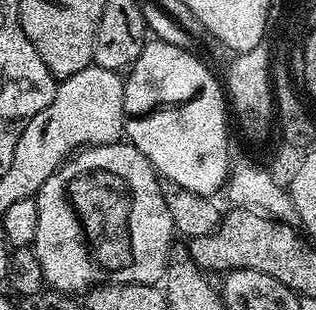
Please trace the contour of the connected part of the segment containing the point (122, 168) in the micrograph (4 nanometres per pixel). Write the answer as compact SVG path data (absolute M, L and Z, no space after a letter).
M116 142L114 144L92 144L86 148L79 149L66 164L59 167L53 175L41 186L38 196L34 197L37 202L37 238L33 245L37 254L37 262L41 262L41 274L43 283L48 289L56 292L66 292L68 294L83 294L88 288L95 287L96 284L154 284L158 285L166 277L167 265L173 241L177 233L173 218L169 218L169 206L165 206L163 189L160 177L155 168L129 142Z

